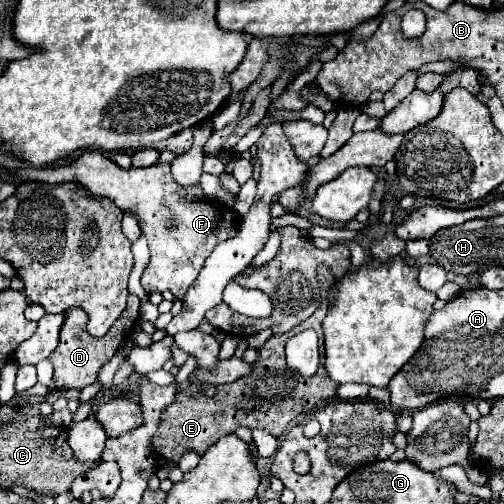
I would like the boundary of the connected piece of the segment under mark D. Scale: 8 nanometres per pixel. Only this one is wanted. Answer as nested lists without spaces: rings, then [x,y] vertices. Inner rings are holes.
[[[130,294],[128,296],[128,308],[114,322],[114,326],[102,338],[94,338],[94,336],[86,334],[88,314],[82,308],[68,308],[64,326],[60,330],[60,344],[52,352],[56,384],[58,386],[68,386],[68,388],[84,388],[84,386],[96,382],[98,380],[98,370],[114,356],[114,352],[120,348],[120,344],[134,334],[138,320],[140,320],[140,300],[138,300],[138,296]]]

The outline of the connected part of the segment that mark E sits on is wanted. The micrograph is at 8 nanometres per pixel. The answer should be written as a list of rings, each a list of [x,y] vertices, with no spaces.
[[[318,266],[318,282],[320,282],[320,300],[322,300],[318,310],[308,320],[304,320],[302,324],[292,328],[292,332],[274,334],[262,348],[258,348],[260,358],[256,360],[252,374],[248,374],[232,384],[216,386],[214,398],[206,396],[206,392],[200,386],[190,384],[190,382],[176,386],[178,392],[176,392],[175,403],[163,411],[158,430],[153,437],[152,445],[157,454],[168,458],[168,460],[174,460],[174,462],[178,462],[182,452],[186,452],[186,450],[194,450],[202,456],[212,444],[218,442],[218,438],[232,434],[240,426],[268,430],[270,434],[274,434],[278,438],[284,434],[284,430],[290,426],[290,422],[294,422],[298,416],[308,414],[320,402],[336,396],[338,384],[334,384],[334,380],[330,380],[330,376],[326,376],[326,370],[322,364],[314,376],[306,378],[306,376],[300,376],[298,372],[290,370],[286,366],[286,356],[284,356],[286,340],[302,330],[312,328],[322,338],[322,318],[326,316],[326,310],[328,310],[328,292],[334,286],[336,278],[332,276],[332,272],[326,266]]]

